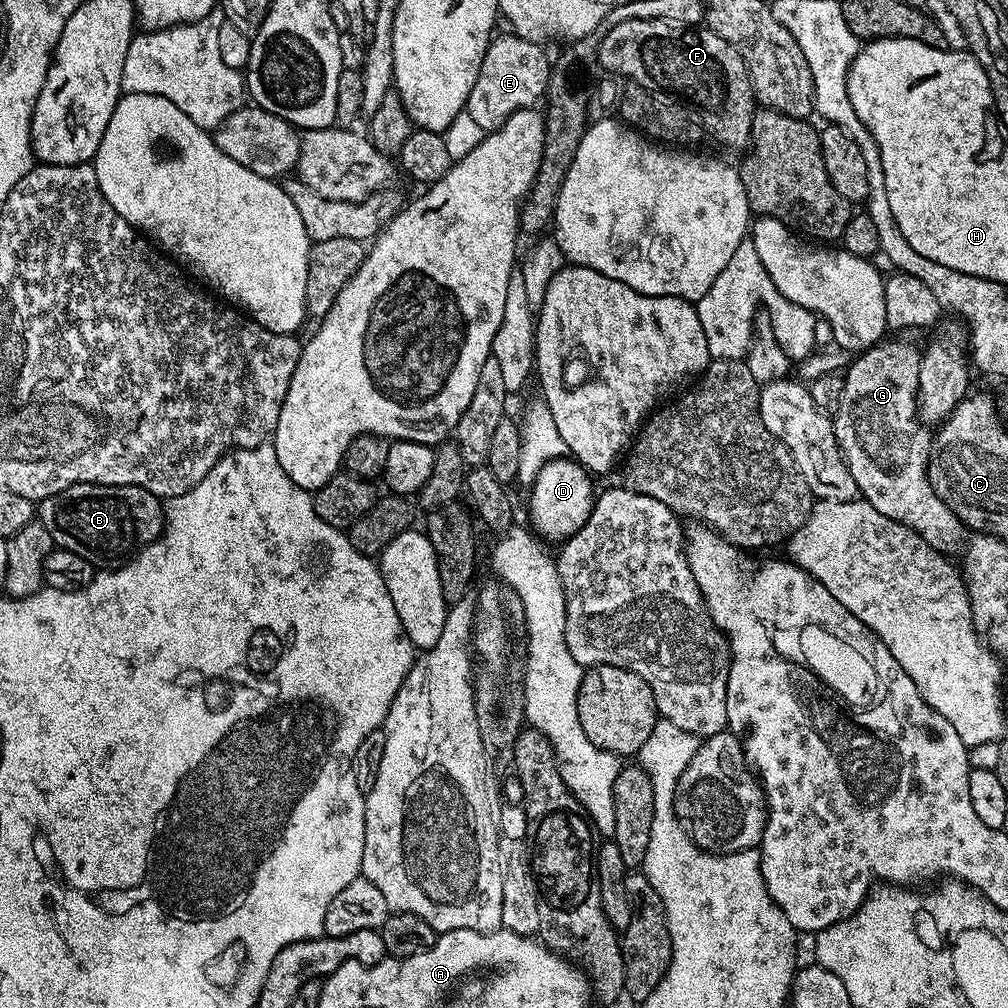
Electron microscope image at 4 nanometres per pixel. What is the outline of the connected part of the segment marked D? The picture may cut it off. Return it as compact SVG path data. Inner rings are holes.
M571 458L552 460L542 466L528 492L528 516L537 537L563 542L586 523L594 503L590 479L589 473Z

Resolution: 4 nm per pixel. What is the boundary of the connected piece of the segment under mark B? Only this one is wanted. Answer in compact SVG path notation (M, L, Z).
M75 484L38 504L38 522L50 530L50 538L57 548L65 548L78 558L86 558L93 566L104 566L107 560L124 562L141 548L152 544L164 534L164 504L142 486L129 484Z

